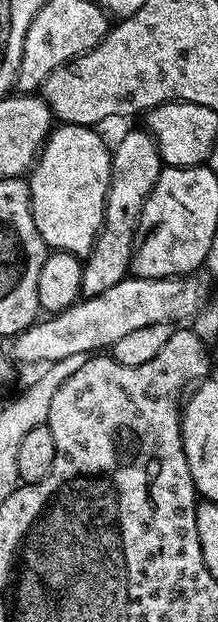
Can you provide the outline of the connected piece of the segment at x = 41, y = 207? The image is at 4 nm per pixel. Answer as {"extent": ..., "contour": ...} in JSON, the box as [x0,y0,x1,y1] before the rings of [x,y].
{"extent":[27,124,112,258],"contour":[[[60,124],[48,133],[27,177],[34,226],[49,249],[86,258],[92,253],[106,210],[112,177],[110,144],[87,124]]]}

